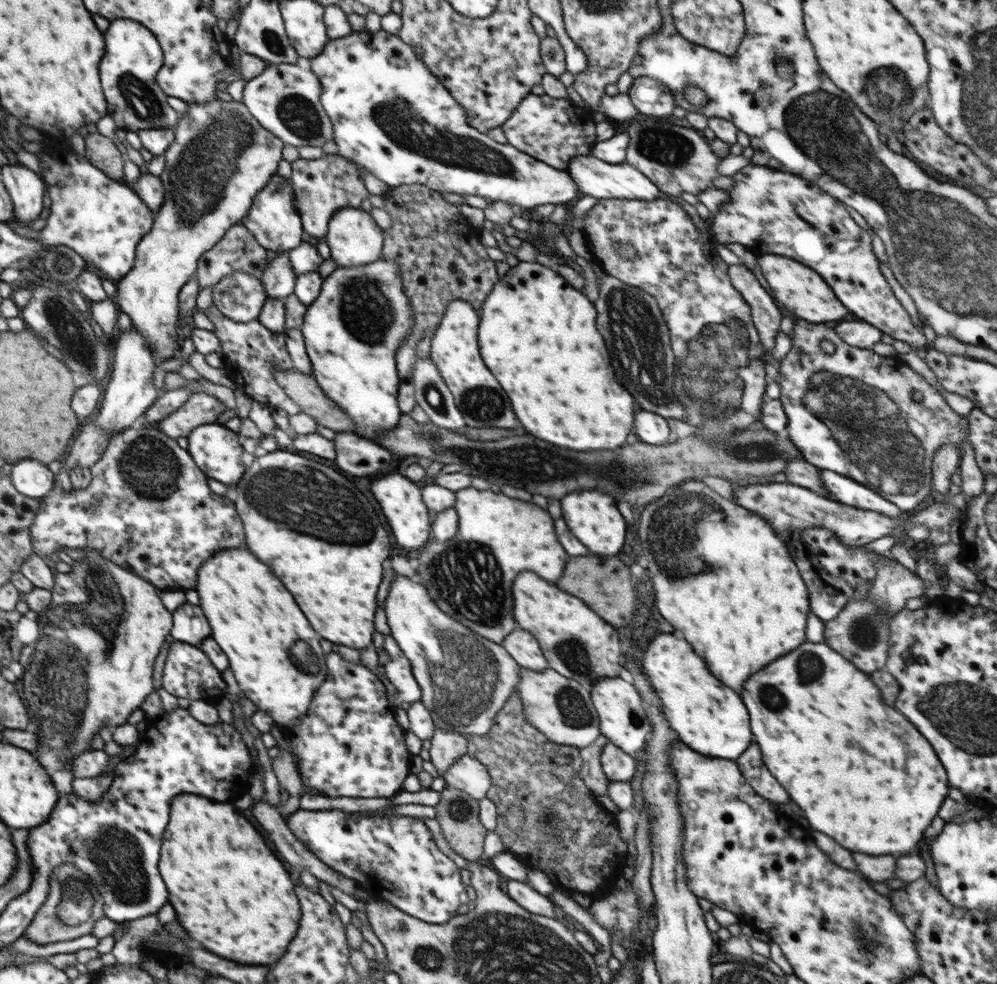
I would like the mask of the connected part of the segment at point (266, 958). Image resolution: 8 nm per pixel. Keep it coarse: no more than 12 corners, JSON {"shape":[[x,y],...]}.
{"shape":[[179,794],[162,878],[194,940],[276,964],[290,874],[233,803]]}

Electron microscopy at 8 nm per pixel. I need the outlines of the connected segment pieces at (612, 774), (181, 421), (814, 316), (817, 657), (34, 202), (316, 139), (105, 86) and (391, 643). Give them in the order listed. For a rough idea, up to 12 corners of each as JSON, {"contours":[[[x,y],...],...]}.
{"contours":[[[611,743],[600,754],[606,778],[629,782],[636,760]],[[210,393],[190,398],[155,426],[188,438],[218,420],[227,406]],[[779,254],[757,257],[774,298],[808,322],[849,310],[808,266]],[[807,640],[744,684],[814,830],[912,854],[948,797],[930,742]],[[19,164],[1,179],[14,204],[14,220],[38,219],[42,178]],[[268,64],[243,89],[250,114],[284,144],[322,147],[333,124],[321,82]],[[110,21],[100,62],[117,130],[174,127],[153,31]],[[386,636],[379,664],[396,688],[392,707],[420,701],[411,662]]]}

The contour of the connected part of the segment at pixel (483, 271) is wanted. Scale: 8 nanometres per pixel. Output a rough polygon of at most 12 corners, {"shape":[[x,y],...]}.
{"shape":[[422,185],[381,195],[383,256],[415,320],[396,351],[417,405],[417,344],[449,302],[480,310],[499,281],[480,229]]}

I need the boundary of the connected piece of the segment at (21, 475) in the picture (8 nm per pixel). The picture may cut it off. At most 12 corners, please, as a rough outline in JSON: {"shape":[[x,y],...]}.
{"shape":[[36,460],[12,468],[14,488],[30,498],[52,492],[54,474]]}

